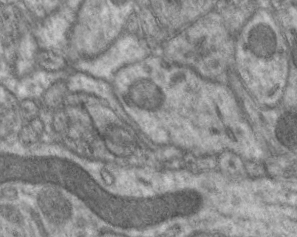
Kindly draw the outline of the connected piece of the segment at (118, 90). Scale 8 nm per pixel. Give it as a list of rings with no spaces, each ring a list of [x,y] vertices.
[[[152,54],[118,70],[112,87],[126,113],[155,144],[173,145],[202,156],[232,151],[244,161],[257,163],[272,155],[255,134],[230,86],[204,79],[188,66]]]

